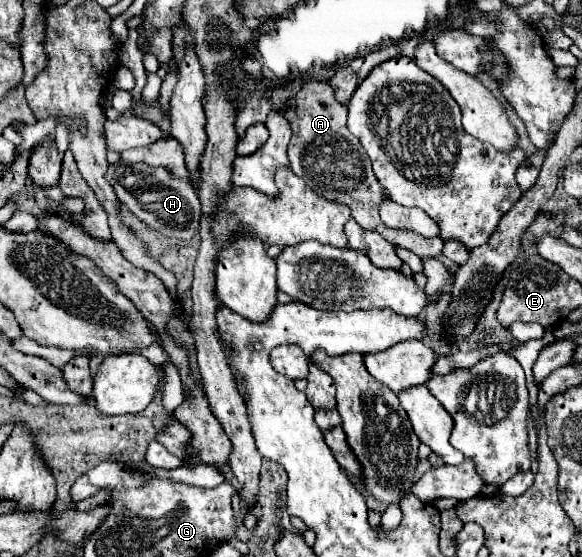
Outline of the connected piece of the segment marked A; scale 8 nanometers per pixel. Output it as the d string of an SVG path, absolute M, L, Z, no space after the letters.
M327 82L319 86L303 86L285 106L285 116L291 124L293 136L289 142L291 170L301 176L319 196L325 200L341 202L351 208L353 220L369 230L381 234L387 242L407 248L417 256L439 258L445 242L437 238L425 238L413 230L387 228L379 218L379 204L383 200L383 186L373 174L371 160L365 156L359 140L347 130L347 108L335 100L333 88Z

